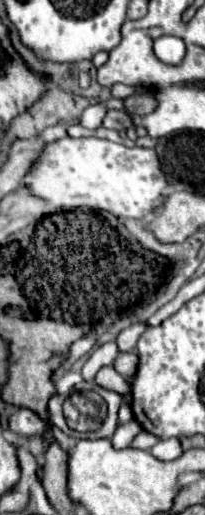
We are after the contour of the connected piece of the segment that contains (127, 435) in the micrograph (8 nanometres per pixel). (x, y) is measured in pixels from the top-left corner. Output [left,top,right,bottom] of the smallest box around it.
[111,421,141,449]

